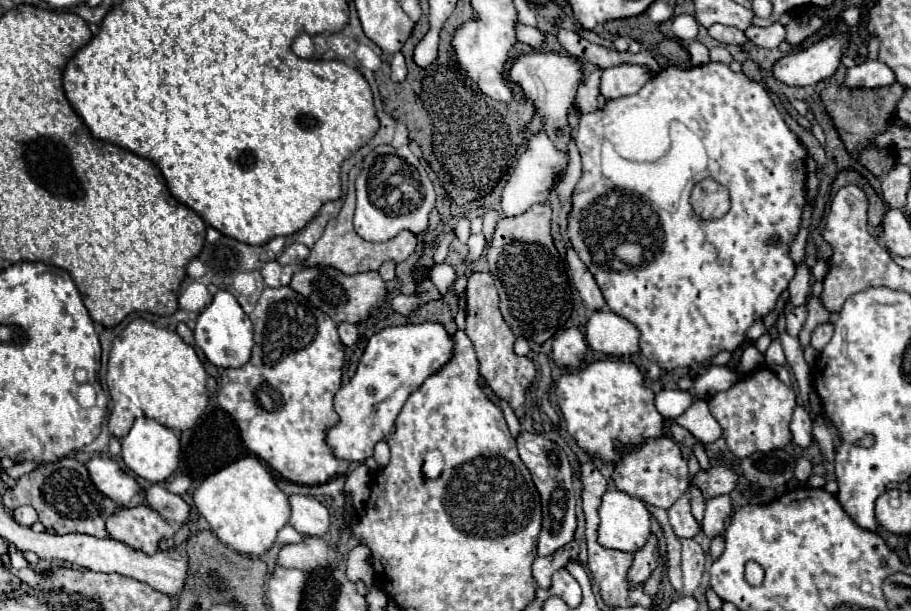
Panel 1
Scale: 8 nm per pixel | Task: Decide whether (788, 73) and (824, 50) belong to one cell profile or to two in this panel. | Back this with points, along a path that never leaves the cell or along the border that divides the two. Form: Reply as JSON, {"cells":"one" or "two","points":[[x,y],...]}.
{"cells":"one","points":[[807,64]]}

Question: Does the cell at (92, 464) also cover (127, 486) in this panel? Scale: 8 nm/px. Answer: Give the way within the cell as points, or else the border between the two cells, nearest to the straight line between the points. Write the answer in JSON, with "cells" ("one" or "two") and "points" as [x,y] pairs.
{"cells":"one","points":[[125,484]]}

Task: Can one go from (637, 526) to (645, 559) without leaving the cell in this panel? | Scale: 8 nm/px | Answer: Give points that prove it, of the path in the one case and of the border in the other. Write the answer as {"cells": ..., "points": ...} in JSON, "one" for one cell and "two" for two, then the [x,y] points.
{"cells":"two","points":[[633,554],[643,549],[643,547],[647,544],[649,537],[652,534]]}

